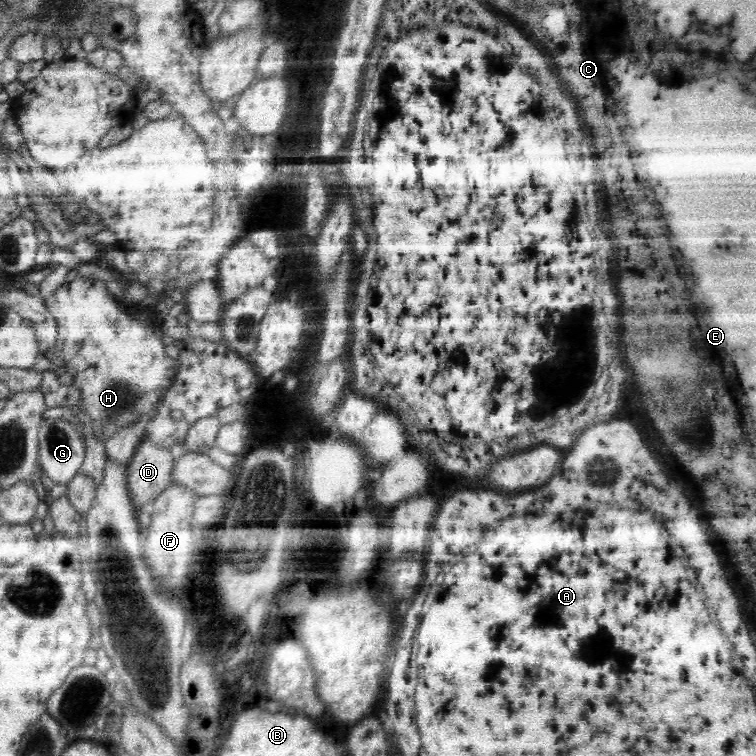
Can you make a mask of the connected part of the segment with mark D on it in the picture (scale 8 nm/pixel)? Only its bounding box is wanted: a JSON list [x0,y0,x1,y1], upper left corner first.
[127,438,175,508]

